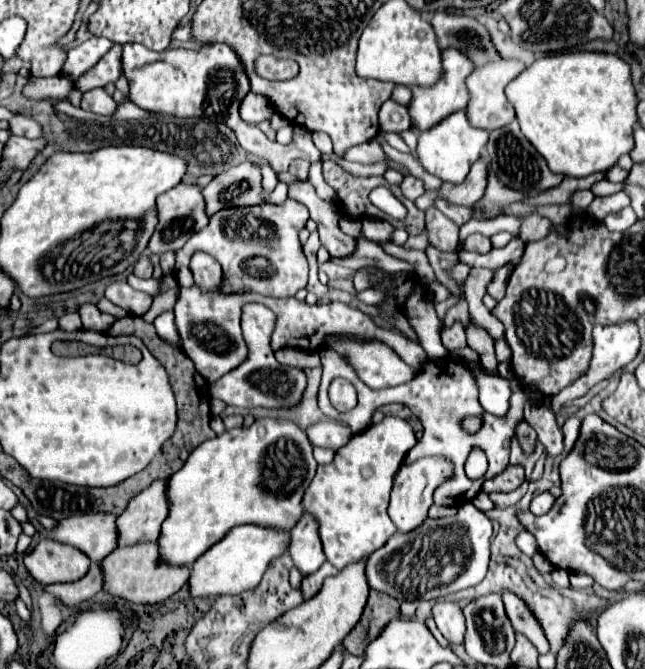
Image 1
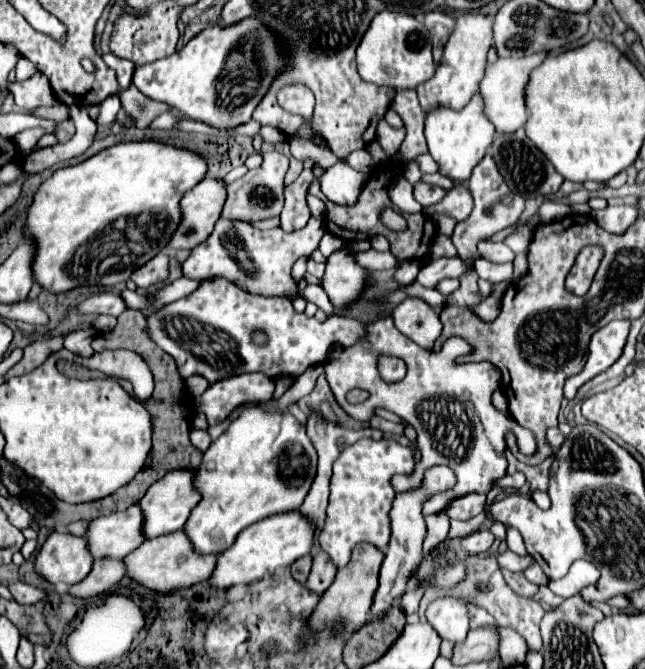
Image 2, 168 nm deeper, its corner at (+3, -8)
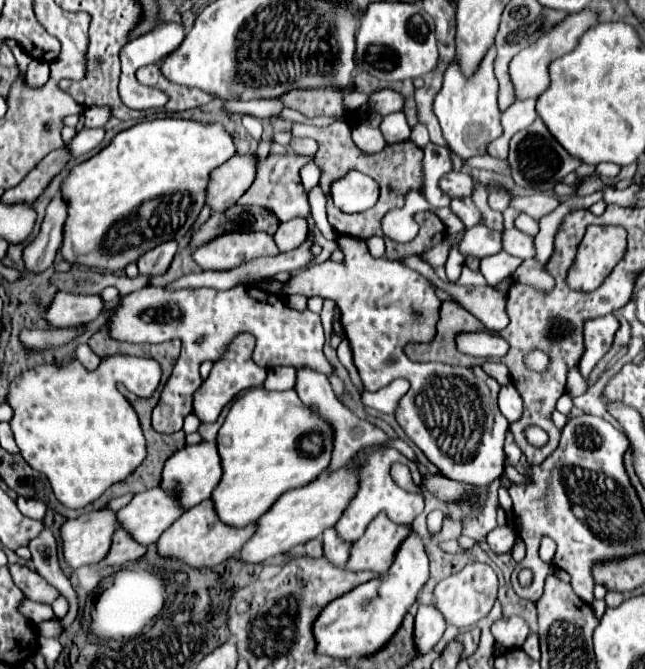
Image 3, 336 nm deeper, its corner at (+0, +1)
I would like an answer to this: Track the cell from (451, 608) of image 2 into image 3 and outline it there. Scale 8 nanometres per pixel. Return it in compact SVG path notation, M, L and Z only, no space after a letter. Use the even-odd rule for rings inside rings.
M469 563L459 573L455 573L451 577L443 579L441 583L437 583L437 587L433 591L433 605L439 609L439 613L443 615L443 619L449 625L455 625L459 629L473 627L493 607L493 603L497 599L497 587L499 587L499 579L489 565Z

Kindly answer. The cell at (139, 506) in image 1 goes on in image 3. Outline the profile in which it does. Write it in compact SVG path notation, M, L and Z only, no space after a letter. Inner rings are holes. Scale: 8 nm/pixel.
M203 441L197 445L187 445L179 449L177 453L171 455L171 459L165 463L163 477L161 477L161 489L175 493L177 499L181 501L181 507L191 509L193 505L199 505L201 501L211 497L211 491L221 479L221 459L217 455L217 445L215 441Z

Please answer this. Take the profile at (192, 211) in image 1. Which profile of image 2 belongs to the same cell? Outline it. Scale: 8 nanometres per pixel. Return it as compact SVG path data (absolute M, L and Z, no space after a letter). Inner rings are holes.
M206 176L182 198L182 222L168 248L192 250L210 236L226 202L226 184L222 178Z

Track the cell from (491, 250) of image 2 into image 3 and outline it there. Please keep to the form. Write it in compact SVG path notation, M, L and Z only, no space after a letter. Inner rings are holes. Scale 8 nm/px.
M507 229L503 231L503 251L509 255L515 255L519 259L529 259L535 255L533 251L533 239L517 229Z

